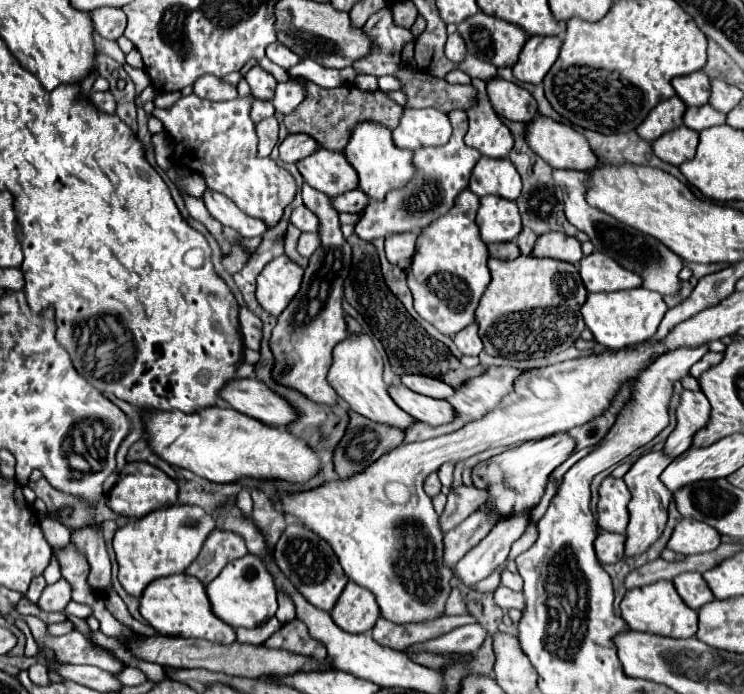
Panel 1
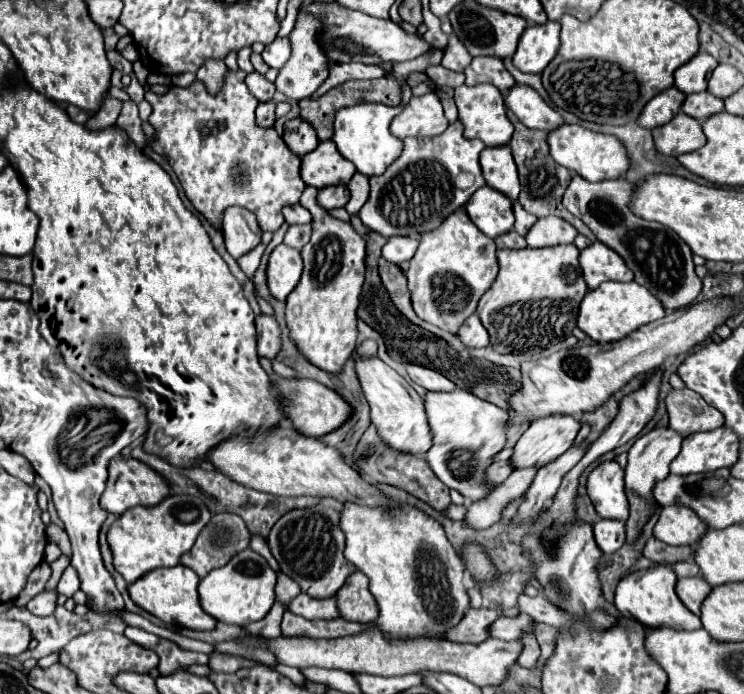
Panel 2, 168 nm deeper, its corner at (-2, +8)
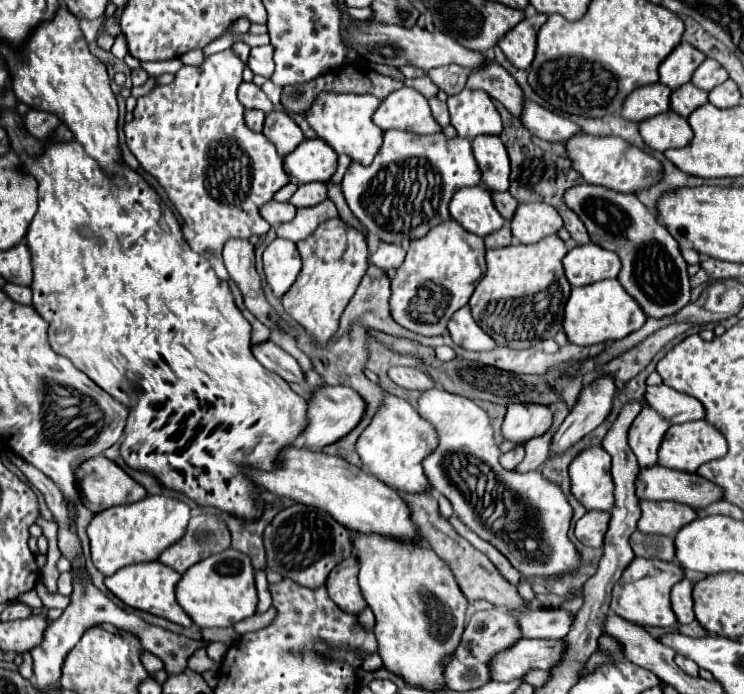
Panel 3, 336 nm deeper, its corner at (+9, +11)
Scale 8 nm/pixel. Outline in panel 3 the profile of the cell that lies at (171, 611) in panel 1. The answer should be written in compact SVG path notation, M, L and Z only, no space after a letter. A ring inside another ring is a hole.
M151 561L151 563L135 563L135 565L129 565L129 567L119 569L117 573L105 577L105 587L117 599L121 599L125 605L129 605L133 609L147 611L151 615L169 619L169 621L173 621L177 625L183 625L183 627L191 627L193 621L177 605L177 599L175 599L175 585L177 585L179 579L181 579L181 575L177 571L169 569L167 565L161 565L159 561Z

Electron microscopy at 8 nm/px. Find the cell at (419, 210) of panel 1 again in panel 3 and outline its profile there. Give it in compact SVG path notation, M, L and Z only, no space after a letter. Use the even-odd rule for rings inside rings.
M399 129L383 131L383 145L375 155L371 165L361 165L353 161L343 175L341 191L343 197L353 211L353 215L367 227L369 233L377 235L385 243L401 245L403 239L419 239L429 229L449 221L449 201L461 187L475 187L481 183L481 171L477 161L471 153L471 139L467 137L453 137L447 139L443 133L431 135L417 135Z

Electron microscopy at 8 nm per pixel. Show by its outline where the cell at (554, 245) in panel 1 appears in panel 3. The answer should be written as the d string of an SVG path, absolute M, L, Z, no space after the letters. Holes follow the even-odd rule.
M521 203L511 219L513 237L517 237L519 243L537 243L561 227L563 221L557 209L547 203Z

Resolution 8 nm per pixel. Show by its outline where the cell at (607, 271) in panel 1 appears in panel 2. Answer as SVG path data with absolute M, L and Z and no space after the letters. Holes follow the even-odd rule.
M594 242L580 252L580 268L588 288L596 288L606 280L616 280L616 282L634 280L634 274L628 270L624 260L602 242Z

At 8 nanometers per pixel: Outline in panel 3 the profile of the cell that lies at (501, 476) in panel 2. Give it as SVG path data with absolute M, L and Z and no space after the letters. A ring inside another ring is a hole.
M523 445L515 447L515 449L501 455L501 467L503 469L515 469L523 461L523 457L525 457L525 447Z

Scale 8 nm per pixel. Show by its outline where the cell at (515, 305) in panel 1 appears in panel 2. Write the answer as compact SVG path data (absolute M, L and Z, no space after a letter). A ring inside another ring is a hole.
M574 244L552 246L552 248L522 248L522 250L498 250L496 258L500 264L500 272L494 284L484 292L478 302L478 316L484 328L490 334L490 346L500 354L524 354L528 358L538 356L542 350L564 342L572 330L576 328L578 308L588 292L588 286L582 278L582 270L578 266L580 250Z

